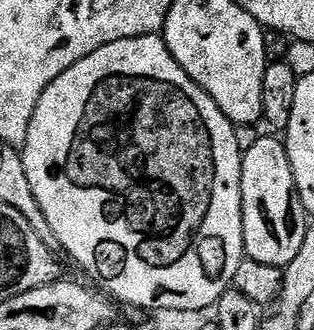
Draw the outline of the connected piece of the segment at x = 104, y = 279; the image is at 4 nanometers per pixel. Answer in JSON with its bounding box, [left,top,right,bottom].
[21,34,245,310]

